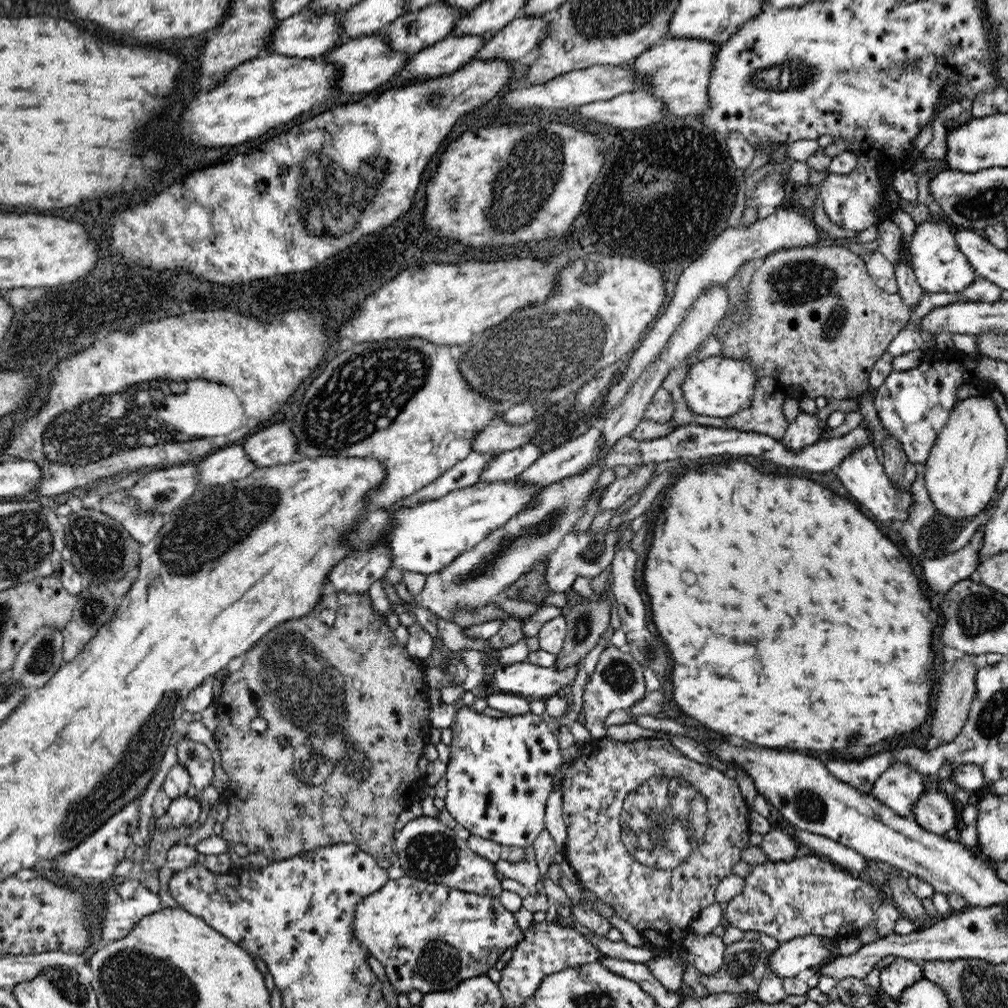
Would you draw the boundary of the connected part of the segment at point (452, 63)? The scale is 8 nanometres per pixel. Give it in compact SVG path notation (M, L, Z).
M448 35L444 40L410 55L404 68L414 76L434 78L467 65L486 44L488 35Z

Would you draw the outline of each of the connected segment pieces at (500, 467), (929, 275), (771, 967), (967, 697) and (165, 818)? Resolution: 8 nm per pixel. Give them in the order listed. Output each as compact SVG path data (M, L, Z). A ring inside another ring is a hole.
M526 443L515 449L501 452L480 472L478 481L511 481L522 474L528 466L534 464L545 452L536 444Z
M939 223L917 224L916 233L908 245L914 275L926 293L962 292L977 278L970 262L957 245L955 234L949 229L949 226Z
M808 935L793 938L783 944L780 943L772 953L772 956L770 956L770 960L768 960L768 971L775 972L783 979L786 977L796 977L801 970L824 965L838 955L836 950L834 950L837 942L837 938Z
M965 654L960 658L954 659L951 665L948 666L948 674L942 676L938 686L938 700L934 704L933 712L931 713L930 724L932 736L943 742L952 743L958 735L961 734L962 728L967 724L969 712L972 708L974 698L976 697L976 670L978 664L974 661L973 654Z
M187 795L175 798L171 801L171 806L154 822L153 826L157 826L159 829L165 829L167 827L174 826L191 826L195 827L202 821L200 817L201 810L201 798L200 795L195 797L188 797Z

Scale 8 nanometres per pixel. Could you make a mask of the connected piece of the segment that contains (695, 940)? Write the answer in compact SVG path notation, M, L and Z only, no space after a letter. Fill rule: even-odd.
M690 932L678 946L678 950L689 952L693 956L691 966L704 975L715 973L724 964L725 944L714 933L698 935Z

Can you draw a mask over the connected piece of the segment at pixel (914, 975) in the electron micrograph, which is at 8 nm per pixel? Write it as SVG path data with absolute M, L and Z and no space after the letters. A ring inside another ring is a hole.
M896 958L892 964L880 970L880 984L882 991L892 999L900 998L900 994L924 978L924 971L920 964L907 959Z

